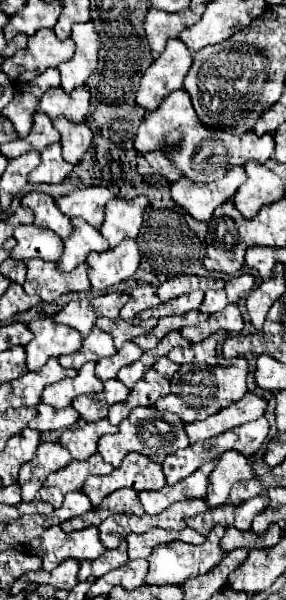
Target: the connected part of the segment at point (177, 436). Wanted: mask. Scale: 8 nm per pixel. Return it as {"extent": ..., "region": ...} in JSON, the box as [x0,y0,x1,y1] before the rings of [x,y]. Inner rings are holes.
{"extent":[98,406,190,468],"region":[[[138,406],[138,408],[134,408],[120,422],[118,428],[120,428],[118,434],[114,434],[114,436],[102,436],[98,440],[98,454],[108,464],[112,464],[114,468],[118,468],[122,464],[124,456],[128,452],[132,452],[132,450],[140,452],[140,454],[146,454],[146,456],[150,456],[156,462],[162,462],[166,456],[170,456],[176,450],[186,448],[190,444],[188,436],[186,436],[186,430],[184,430],[184,422],[180,420],[180,416],[176,416],[172,412],[160,412],[156,406]]]}

